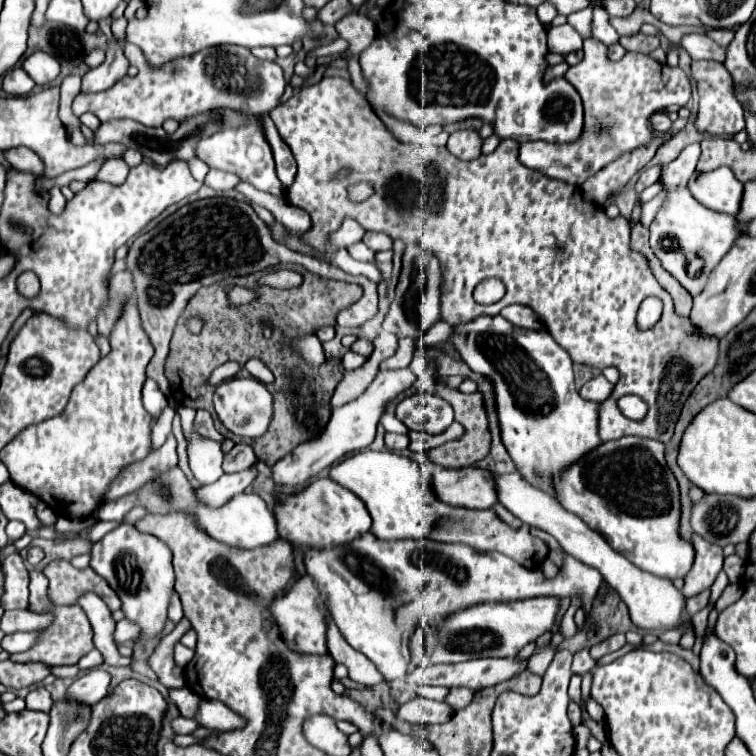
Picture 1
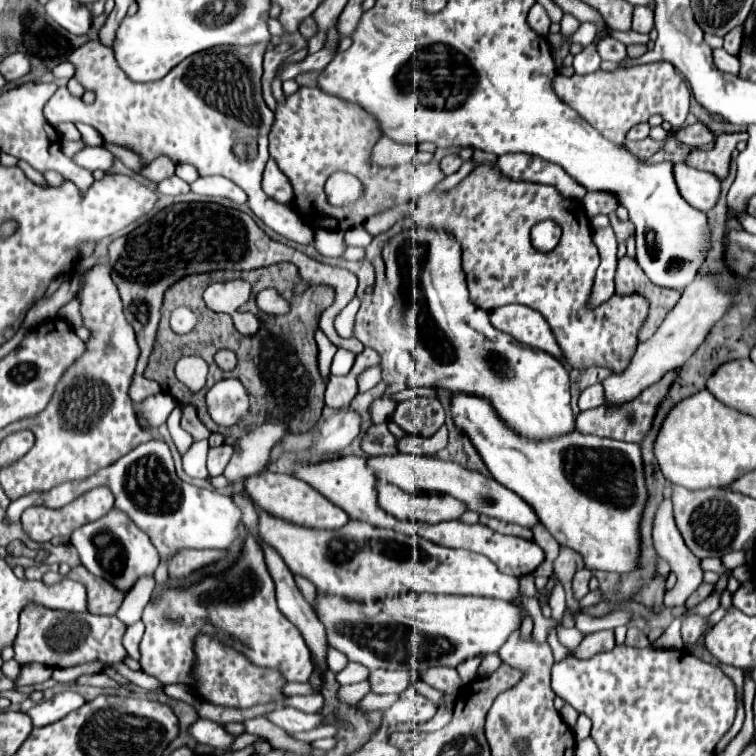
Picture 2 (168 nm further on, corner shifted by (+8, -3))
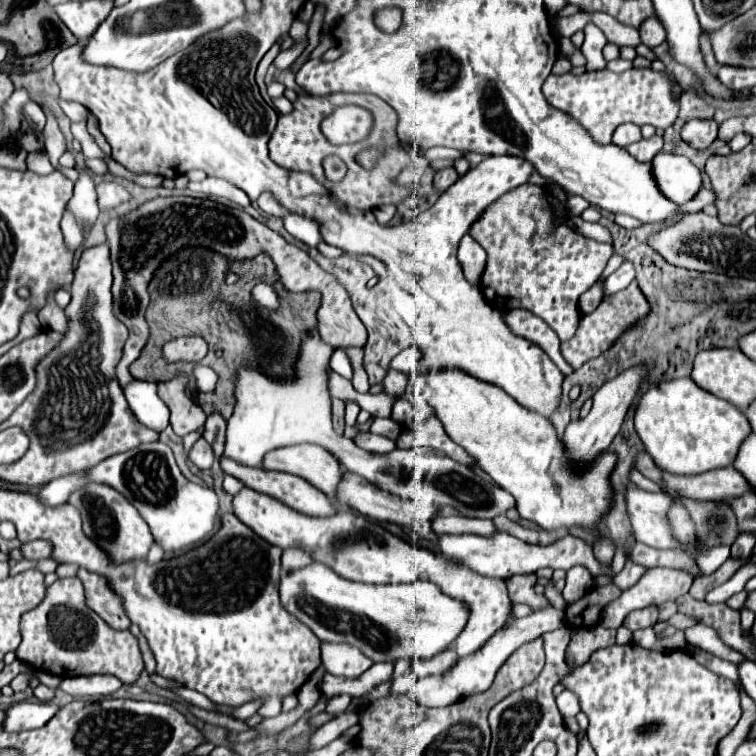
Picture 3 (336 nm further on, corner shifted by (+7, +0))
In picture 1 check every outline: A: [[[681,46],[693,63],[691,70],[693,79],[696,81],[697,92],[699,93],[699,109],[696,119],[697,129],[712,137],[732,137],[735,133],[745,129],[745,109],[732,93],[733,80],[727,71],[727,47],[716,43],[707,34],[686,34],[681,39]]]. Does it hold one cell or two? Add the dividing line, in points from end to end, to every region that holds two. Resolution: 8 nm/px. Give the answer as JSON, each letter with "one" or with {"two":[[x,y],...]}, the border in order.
{"A":{"two":[[693,61],[700,59],[715,60],[724,64]]}}

